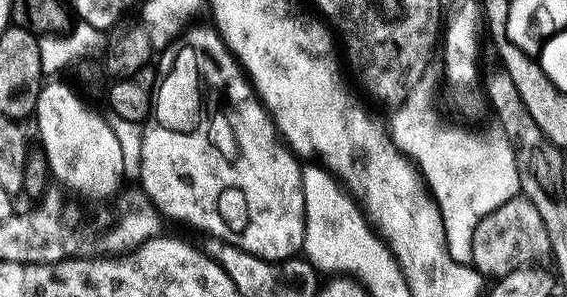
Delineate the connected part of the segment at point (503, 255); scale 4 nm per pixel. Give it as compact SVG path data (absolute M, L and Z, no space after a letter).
M522 193L486 213L486 217L478 221L478 229L474 229L471 266L488 281L497 281L519 267L535 264L535 259L547 260L551 254L550 237L546 225L542 225L542 216Z

